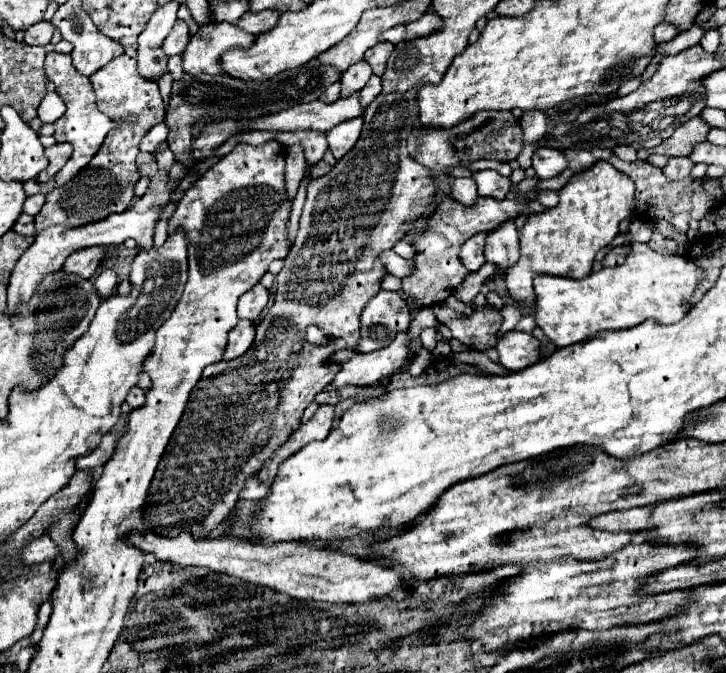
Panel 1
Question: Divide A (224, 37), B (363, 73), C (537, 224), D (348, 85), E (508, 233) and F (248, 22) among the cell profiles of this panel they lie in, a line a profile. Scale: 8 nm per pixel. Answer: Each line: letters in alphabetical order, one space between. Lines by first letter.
A
B D
C
E
F

